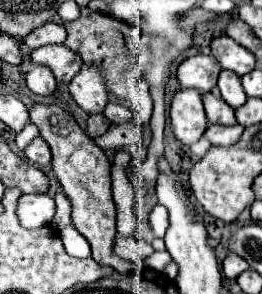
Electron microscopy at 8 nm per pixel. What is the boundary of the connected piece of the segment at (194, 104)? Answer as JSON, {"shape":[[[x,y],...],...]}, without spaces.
{"shape":[[[181,89],[171,101],[171,125],[175,137],[183,145],[199,141],[207,129],[207,117],[203,111],[201,93],[195,89]]]}

